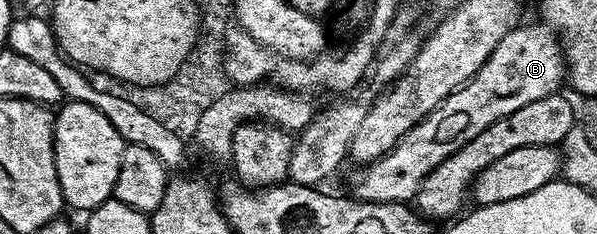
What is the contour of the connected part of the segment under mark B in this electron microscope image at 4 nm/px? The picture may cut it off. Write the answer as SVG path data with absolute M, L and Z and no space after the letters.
M525 22L511 30L511 34L507 34L507 38L503 38L503 42L499 42L499 46L491 50L491 58L487 58L487 62L479 66L476 74L462 88L451 93L434 112L418 122L386 156L381 156L357 170L353 176L353 192L357 195L354 197L367 204L403 204L412 201L427 174L431 174L435 166L449 160L451 154L463 150L463 146L467 146L471 138L479 138L479 134L483 134L487 126L495 126L499 118L507 118L507 114L523 110L523 106L528 106L530 102L539 102L539 98L554 95L567 76L563 45L544 23L536 23Z

